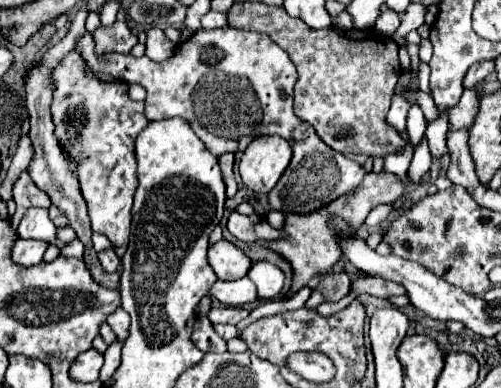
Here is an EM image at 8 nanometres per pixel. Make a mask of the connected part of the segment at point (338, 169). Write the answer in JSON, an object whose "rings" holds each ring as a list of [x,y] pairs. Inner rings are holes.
{"rings":[[[201,27],[199,31],[193,33],[193,37],[189,37],[187,41],[183,41],[177,47],[177,51],[171,59],[167,59],[163,63],[153,63],[147,57],[137,59],[133,55],[119,55],[119,53],[111,53],[105,59],[97,59],[93,49],[95,49],[93,35],[85,33],[85,37],[81,37],[77,43],[77,51],[95,71],[109,73],[109,75],[123,79],[127,83],[143,85],[147,91],[145,115],[149,121],[171,119],[171,117],[187,119],[191,123],[191,127],[195,129],[197,137],[217,157],[227,151],[231,151],[231,153],[241,151],[243,139],[253,139],[259,133],[277,133],[283,139],[287,139],[289,145],[293,147],[293,159],[291,159],[291,165],[287,167],[287,173],[283,175],[283,179],[279,179],[275,189],[269,193],[269,203],[277,211],[291,211],[291,213],[317,211],[323,207],[323,203],[329,203],[329,201],[353,191],[365,177],[365,169],[359,163],[355,163],[355,161],[347,159],[345,155],[327,147],[317,137],[315,129],[309,123],[301,121],[293,113],[293,85],[297,81],[295,65],[291,63],[289,55],[275,41],[271,41],[271,37],[267,37],[263,33],[243,31],[243,29],[235,29],[235,27],[223,27],[223,29],[203,29]],[[195,87],[197,87],[197,95],[199,95],[197,107],[193,103]]]}

